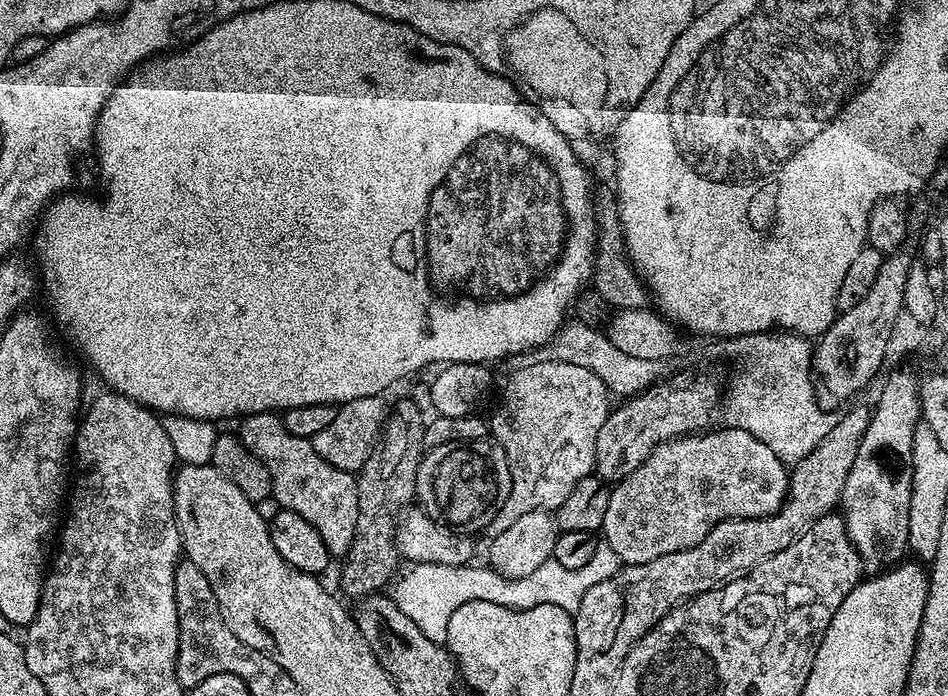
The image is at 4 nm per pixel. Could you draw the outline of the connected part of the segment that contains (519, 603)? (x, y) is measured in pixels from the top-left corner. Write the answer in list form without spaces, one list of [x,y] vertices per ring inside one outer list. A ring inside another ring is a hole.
[[[597,543],[594,550],[594,558],[581,566],[579,570],[566,570],[566,566],[558,566],[554,559],[542,562],[538,570],[526,574],[526,578],[511,580],[502,574],[498,574],[491,566],[484,568],[472,568],[465,566],[442,566],[441,564],[412,564],[409,572],[404,577],[401,575],[395,581],[394,599],[398,610],[426,634],[434,642],[444,644],[448,639],[448,623],[450,614],[458,610],[458,606],[466,606],[466,602],[485,600],[486,602],[498,602],[498,606],[507,608],[529,608],[530,606],[562,606],[562,610],[576,613],[586,590],[590,586],[598,586],[598,582],[606,582],[606,578],[614,578],[622,567],[618,554],[609,544]],[[401,579],[401,580],[400,580]],[[400,580],[400,581],[399,581]]]

